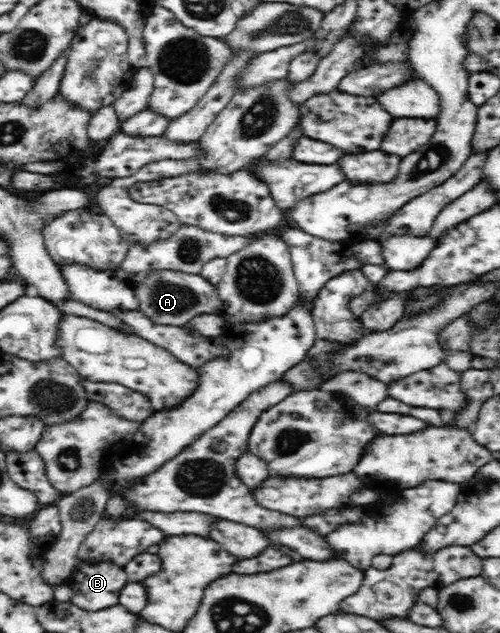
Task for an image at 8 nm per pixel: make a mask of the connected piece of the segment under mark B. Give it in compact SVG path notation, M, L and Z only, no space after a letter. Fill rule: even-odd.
M82 559L65 581L71 588L71 602L82 610L90 611L116 606L120 590L129 583L124 570L109 560L89 562Z

